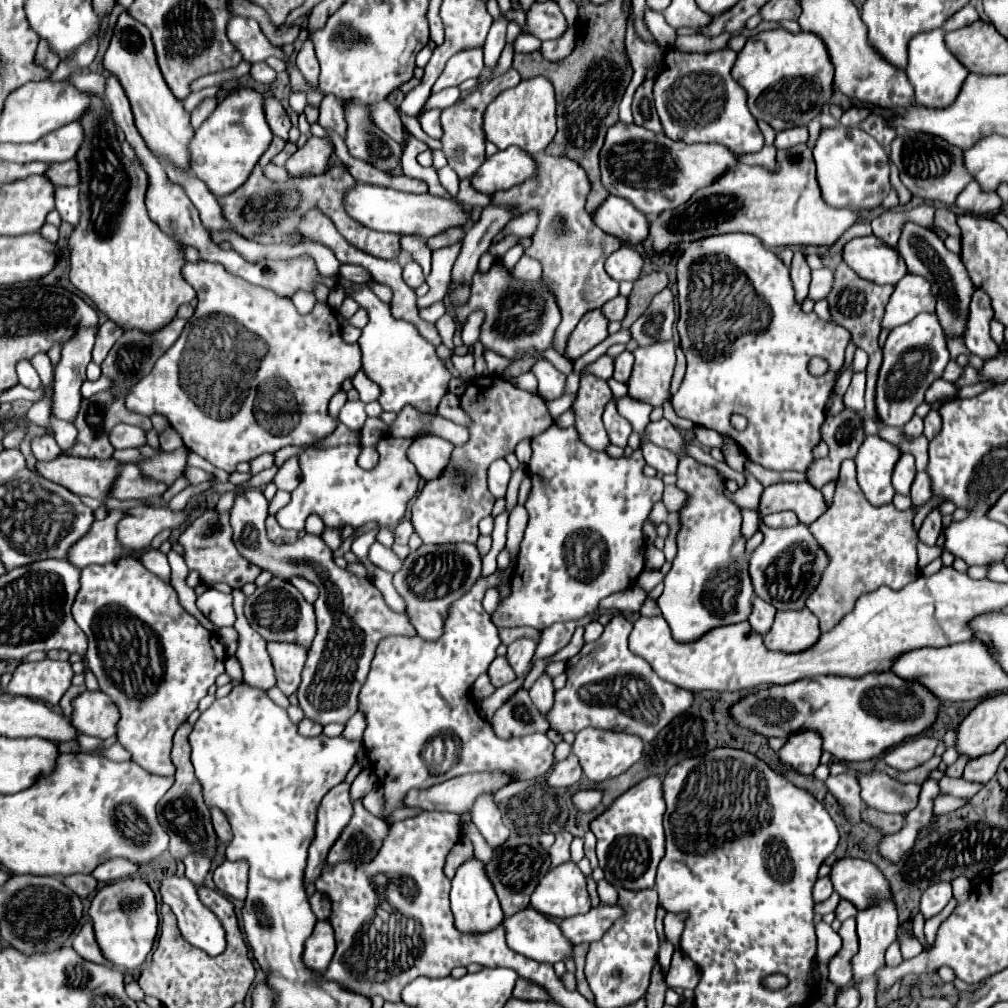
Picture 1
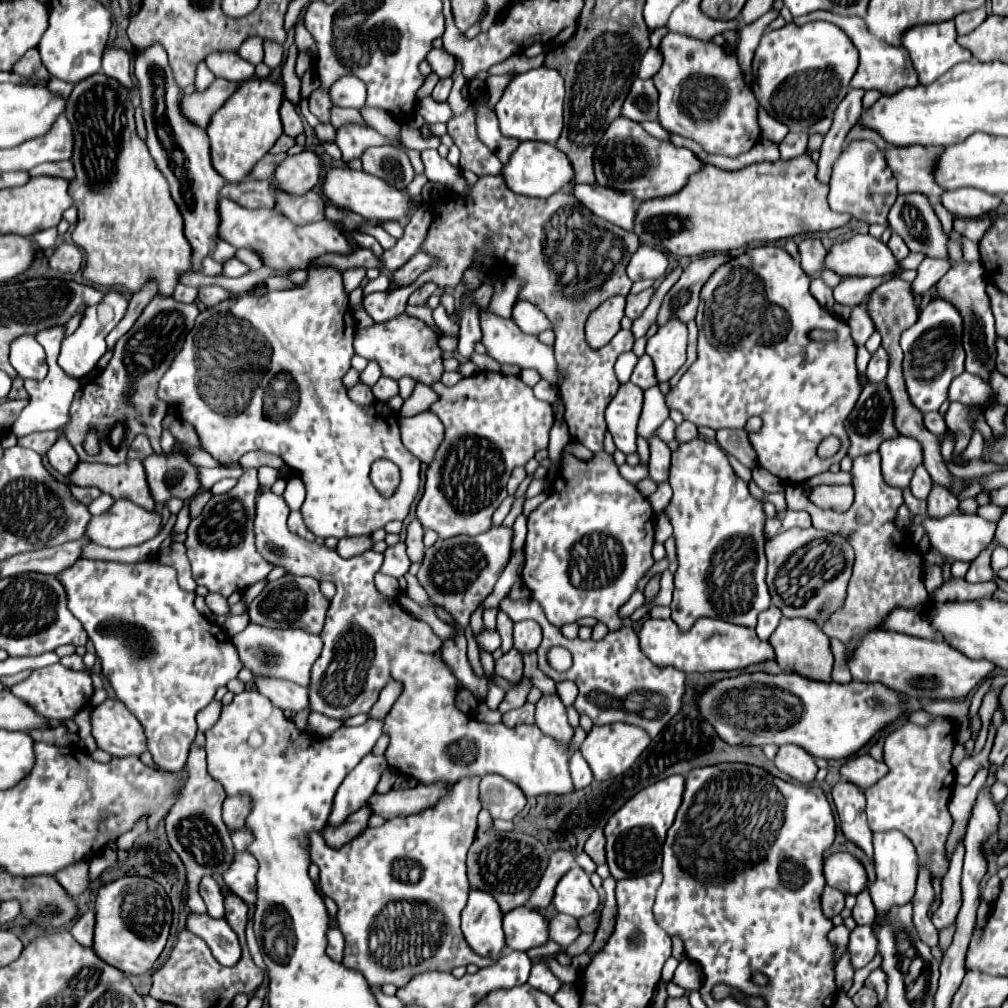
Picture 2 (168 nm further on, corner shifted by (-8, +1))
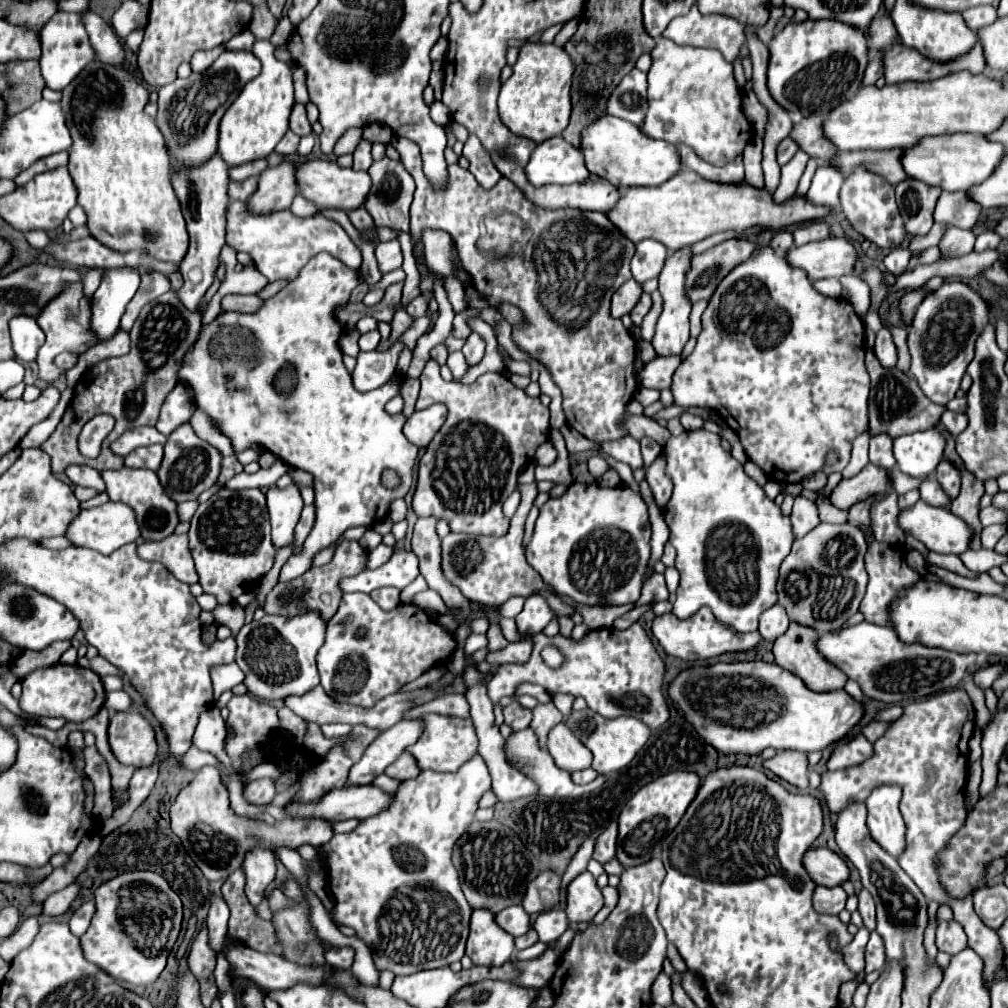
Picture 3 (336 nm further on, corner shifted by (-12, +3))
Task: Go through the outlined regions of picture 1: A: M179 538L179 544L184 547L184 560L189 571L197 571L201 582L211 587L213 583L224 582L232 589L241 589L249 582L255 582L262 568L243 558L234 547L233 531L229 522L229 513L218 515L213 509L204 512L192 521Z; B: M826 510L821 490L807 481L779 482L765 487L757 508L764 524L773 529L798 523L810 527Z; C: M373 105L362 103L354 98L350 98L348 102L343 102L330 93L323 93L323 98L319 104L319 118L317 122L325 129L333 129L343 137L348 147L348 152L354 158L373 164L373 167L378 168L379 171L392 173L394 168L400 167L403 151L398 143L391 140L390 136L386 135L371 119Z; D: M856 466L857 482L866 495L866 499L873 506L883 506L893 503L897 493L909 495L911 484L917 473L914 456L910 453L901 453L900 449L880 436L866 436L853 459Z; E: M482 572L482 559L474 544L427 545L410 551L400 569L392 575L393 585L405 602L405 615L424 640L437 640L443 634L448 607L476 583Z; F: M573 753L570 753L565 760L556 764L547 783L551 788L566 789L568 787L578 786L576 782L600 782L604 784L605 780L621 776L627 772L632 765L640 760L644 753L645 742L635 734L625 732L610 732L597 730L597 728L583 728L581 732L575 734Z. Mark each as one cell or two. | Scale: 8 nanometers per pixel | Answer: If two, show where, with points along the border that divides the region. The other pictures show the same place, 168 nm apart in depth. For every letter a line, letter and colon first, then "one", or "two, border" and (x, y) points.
A: one
B: two, border (761, 517), (775, 511), (791, 510), (799, 522)
C: two, border (343, 102), (341, 107), (346, 122), (344, 137)
D: two, border (901, 453), (890, 477), (891, 484), (897, 492)
E: one
F: two, border (573, 752), (577, 757), (584, 779)

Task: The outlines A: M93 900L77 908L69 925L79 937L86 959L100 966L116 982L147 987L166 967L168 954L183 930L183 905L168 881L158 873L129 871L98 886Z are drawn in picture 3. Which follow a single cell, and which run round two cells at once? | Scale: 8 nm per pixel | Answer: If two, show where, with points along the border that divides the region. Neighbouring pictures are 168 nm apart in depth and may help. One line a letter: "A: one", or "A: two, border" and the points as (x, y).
A: two, border (94, 899), (94, 912), (90, 924), (84, 934), (79, 937)

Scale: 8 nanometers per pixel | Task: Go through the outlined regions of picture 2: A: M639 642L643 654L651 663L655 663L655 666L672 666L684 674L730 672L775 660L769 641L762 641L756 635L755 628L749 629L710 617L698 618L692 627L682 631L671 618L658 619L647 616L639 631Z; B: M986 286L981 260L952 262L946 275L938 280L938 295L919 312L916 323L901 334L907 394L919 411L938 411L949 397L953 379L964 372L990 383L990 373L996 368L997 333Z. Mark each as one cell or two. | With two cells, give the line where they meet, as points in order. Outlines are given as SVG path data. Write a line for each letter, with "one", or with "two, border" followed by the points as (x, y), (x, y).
A: one
B: two, border (937, 296), (944, 298), (958, 312), (962, 319), (961, 342), (964, 349), (965, 371)

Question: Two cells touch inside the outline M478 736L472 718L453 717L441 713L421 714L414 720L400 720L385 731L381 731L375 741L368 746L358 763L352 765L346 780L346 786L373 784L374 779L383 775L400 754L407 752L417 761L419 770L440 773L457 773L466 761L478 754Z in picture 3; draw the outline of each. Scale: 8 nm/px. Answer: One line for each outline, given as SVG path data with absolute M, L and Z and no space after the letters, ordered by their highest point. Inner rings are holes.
M426 713L419 716L423 728L421 737L408 746L405 752L411 754L417 761L419 770L429 770L440 773L457 773L466 761L478 754L478 736L472 718L453 717L441 713Z
M419 718L400 720L385 731L381 731L375 741L368 746L358 763L352 765L346 780L346 786L373 784L374 779L383 775L408 746L421 737L423 724Z

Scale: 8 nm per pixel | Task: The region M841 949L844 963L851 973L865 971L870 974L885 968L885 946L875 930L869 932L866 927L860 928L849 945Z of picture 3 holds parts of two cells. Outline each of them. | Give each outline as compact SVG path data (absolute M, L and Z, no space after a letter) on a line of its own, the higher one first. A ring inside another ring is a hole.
M866 927L858 930L858 933L853 935L849 945L841 947L842 956L847 969L854 974L864 971L865 968L865 947L869 941L870 932Z
M871 931L869 941L865 947L865 968L866 974L885 968L885 946L882 937L878 932Z

